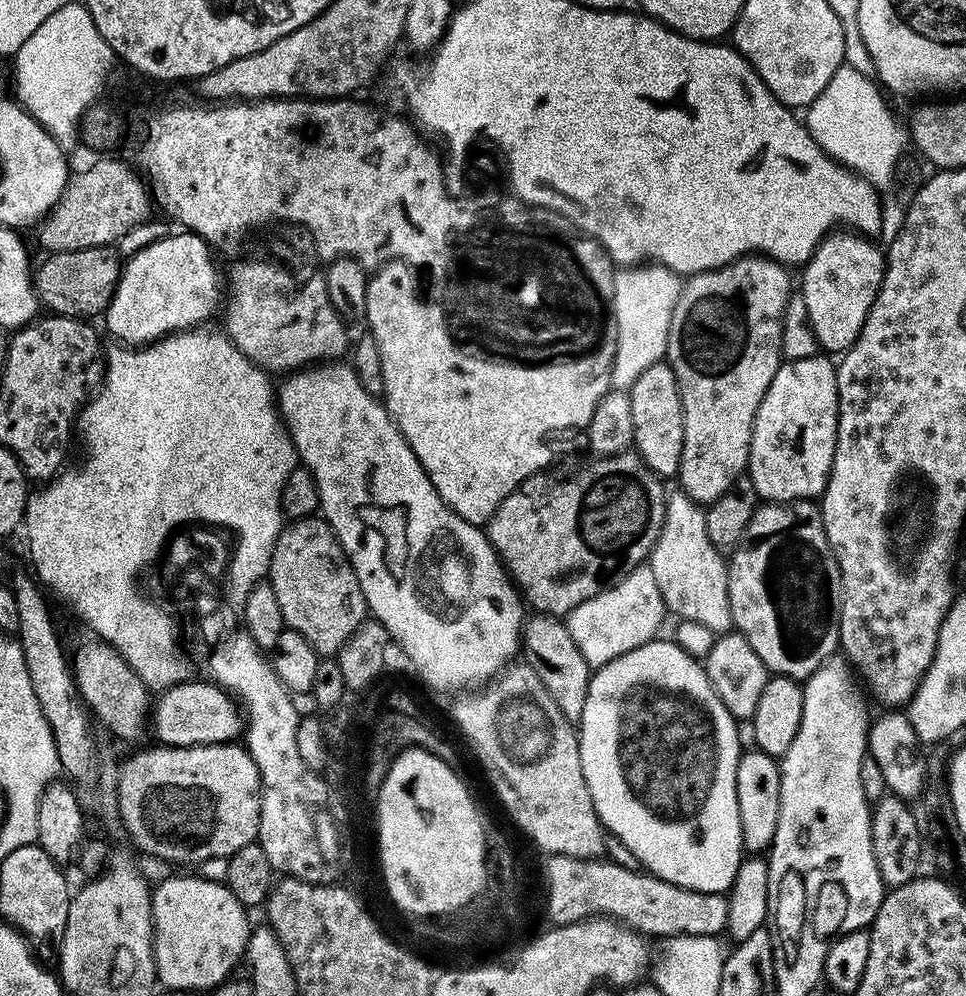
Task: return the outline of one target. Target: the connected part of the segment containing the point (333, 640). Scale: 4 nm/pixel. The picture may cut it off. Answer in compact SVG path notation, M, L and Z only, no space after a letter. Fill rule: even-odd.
M319 515L307 516L301 520L293 520L285 523L283 527L281 527L280 536L276 539L276 545L272 551L272 557L270 558L267 579L270 581L272 589L274 590L274 598L278 598L281 621L283 621L287 627L293 628L298 634L302 634L302 638L306 638L306 642L310 642L310 646L314 646L316 655L321 658L335 657L337 653L339 653L340 647L353 636L358 630L358 626L364 623L366 617L369 615L368 604L364 601L362 586L358 586L358 578L354 574L352 563L348 561L348 556L344 552L344 548L341 546L339 540L336 539L336 535L332 533L332 527L328 525L328 521L321 518Z

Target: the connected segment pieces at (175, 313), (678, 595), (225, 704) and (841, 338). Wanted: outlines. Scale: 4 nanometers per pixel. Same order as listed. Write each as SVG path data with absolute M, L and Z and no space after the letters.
M189 232L177 233L140 249L123 265L114 296L104 313L104 320L111 334L119 339L119 343L126 346L155 343L173 332L199 327L207 323L206 320L215 311L219 311L224 292L221 273L219 276L210 254L211 247L198 235Z
M682 490L667 497L666 514L659 538L652 548L648 563L654 571L665 609L679 619L709 626L712 632L723 634L733 627L728 594L728 570L725 557L710 542L706 534L705 511Z
M189 678L173 688L165 688L155 697L150 708L150 732L156 735L161 745L169 748L193 748L203 744L226 744L237 739L236 735L242 732L242 708L233 697L224 689L207 679L195 680Z
M833 230L824 237L807 264L803 265L804 277L798 280L798 295L806 302L806 314L810 318L817 345L825 353L843 354L858 338L862 322L866 322L866 314L870 314L870 306L874 306L874 298L884 277L885 253L872 240L875 239L855 230Z

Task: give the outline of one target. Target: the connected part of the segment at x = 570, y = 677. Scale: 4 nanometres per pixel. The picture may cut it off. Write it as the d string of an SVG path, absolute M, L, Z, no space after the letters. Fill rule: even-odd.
M529 615L522 629L522 656L532 667L534 674L538 674L542 686L550 690L550 698L558 702L558 710L562 710L564 717L573 722L580 721L582 710L586 710L590 669L574 646L574 638L570 638L567 623L554 616Z

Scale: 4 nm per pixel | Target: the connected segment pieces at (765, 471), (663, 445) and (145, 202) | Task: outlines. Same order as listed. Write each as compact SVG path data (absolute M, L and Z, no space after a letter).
M817 354L801 360L781 363L774 374L774 382L766 390L758 406L752 427L752 441L746 475L754 482L754 490L761 501L788 504L791 500L815 501L824 495L828 475L834 462L834 446L838 430L838 386L836 364L829 357Z
M667 362L646 366L628 392L632 415L632 443L650 470L661 478L675 477L682 462L682 398L674 370Z
M96 160L89 168L73 175L64 188L62 198L51 212L40 221L35 229L36 240L45 248L45 253L86 250L88 247L115 245L115 240L128 236L139 224L144 224L154 212L154 196L146 183L145 177L131 163L124 160Z

